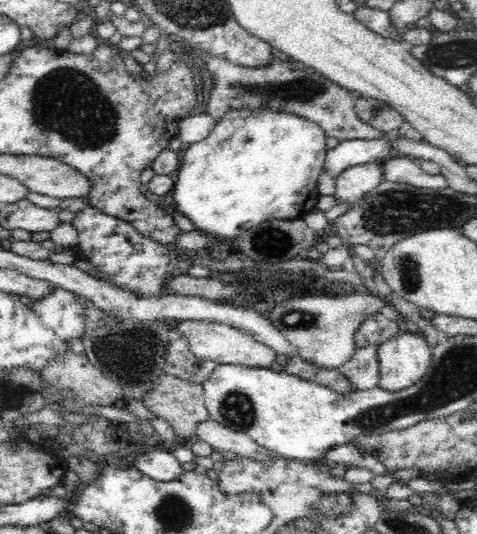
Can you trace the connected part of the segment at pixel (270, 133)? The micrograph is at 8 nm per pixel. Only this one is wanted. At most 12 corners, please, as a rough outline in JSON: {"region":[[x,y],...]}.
{"region":[[270,107],[223,114],[172,197],[228,244],[316,208],[327,135]]}

